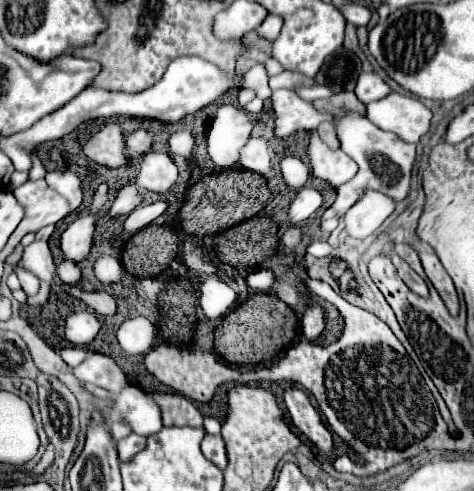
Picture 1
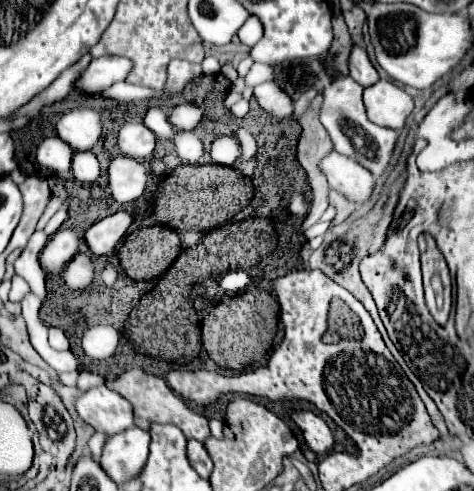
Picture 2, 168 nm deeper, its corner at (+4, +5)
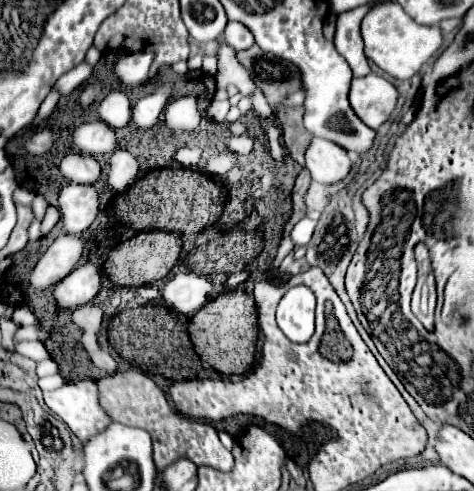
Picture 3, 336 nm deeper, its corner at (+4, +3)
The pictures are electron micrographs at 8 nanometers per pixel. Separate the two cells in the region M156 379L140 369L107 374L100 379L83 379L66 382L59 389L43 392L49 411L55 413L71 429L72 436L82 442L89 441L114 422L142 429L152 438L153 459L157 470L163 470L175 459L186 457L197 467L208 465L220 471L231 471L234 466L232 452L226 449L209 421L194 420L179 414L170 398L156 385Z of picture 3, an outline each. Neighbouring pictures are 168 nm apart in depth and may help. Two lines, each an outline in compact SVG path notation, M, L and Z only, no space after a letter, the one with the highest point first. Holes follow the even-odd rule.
M136 368L102 376L97 379L101 404L115 422L142 429L150 434L157 470L168 467L175 459L186 457L193 460L197 467L208 465L220 471L231 471L235 459L231 450L226 449L220 442L219 432L209 421L194 420L179 414L170 398L165 395L164 387L160 389L154 382L156 379Z
M89 378L66 382L59 389L43 392L43 397L48 410L62 419L63 423L66 423L67 427L71 429L72 436L76 436L82 442L89 441L90 438L104 432L115 422L101 404L97 380Z

